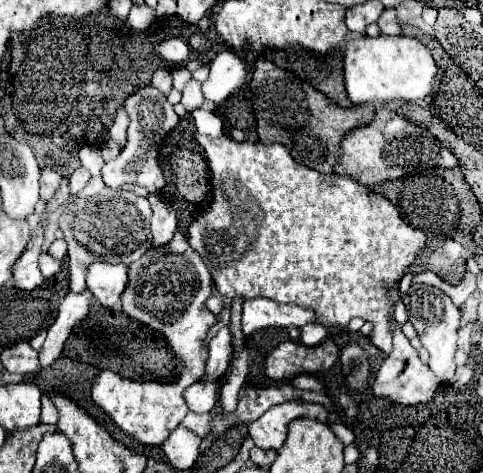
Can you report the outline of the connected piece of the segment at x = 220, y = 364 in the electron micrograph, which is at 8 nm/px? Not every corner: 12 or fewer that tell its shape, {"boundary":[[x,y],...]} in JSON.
{"boundary":[[229,324],[208,346],[209,359],[200,381],[225,374],[231,360]]}

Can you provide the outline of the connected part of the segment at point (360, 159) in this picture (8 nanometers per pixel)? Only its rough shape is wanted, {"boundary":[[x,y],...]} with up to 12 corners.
{"boundary":[[395,111],[341,139],[335,173],[375,191],[427,167],[457,167]]}

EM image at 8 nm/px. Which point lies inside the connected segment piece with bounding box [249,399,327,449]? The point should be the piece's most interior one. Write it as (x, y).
(268, 433)

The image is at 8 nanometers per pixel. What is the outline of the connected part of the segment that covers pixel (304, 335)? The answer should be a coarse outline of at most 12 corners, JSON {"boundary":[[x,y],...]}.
{"boundary":[[319,323],[303,325],[301,343],[307,347],[327,339],[327,329]]}

